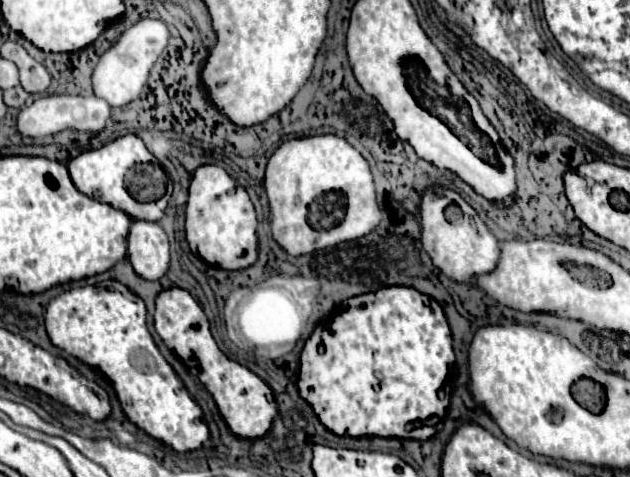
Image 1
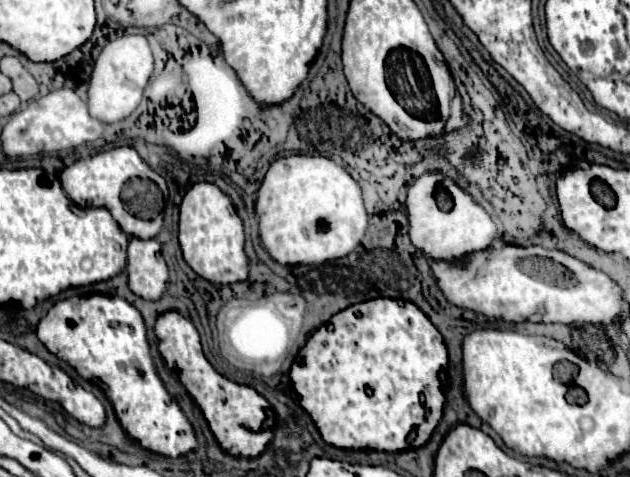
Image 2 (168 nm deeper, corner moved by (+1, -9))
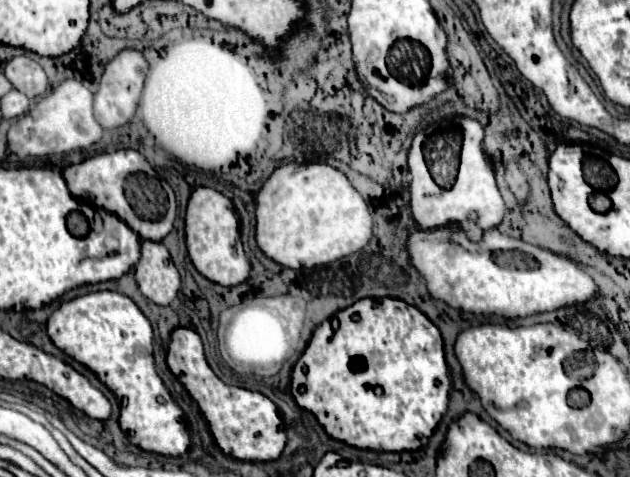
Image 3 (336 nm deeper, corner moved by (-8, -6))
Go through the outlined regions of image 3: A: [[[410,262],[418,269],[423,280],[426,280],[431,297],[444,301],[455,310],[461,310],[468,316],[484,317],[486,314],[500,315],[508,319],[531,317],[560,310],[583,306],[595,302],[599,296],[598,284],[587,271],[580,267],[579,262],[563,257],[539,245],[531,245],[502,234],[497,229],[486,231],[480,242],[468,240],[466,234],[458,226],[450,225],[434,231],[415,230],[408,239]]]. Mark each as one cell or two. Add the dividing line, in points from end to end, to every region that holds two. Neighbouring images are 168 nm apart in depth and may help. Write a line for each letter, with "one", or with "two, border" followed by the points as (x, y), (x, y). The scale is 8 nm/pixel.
A: one

